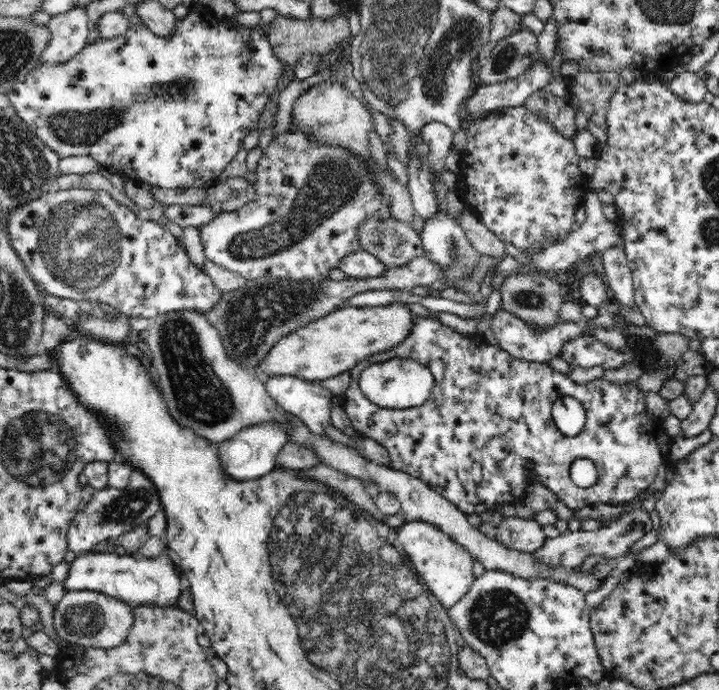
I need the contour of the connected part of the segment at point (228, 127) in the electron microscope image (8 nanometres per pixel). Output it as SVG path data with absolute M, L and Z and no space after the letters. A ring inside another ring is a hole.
M190 12L184 18L177 19L176 28L167 37L154 34L144 23L130 25L130 28L120 36L98 39L82 48L81 52L62 64L42 64L32 69L24 82L14 85L6 92L16 115L26 123L28 129L59 158L68 156L90 156L102 167L115 169L126 179L137 180L160 189L206 189L214 187L224 168L232 162L243 148L243 141L257 128L264 106L272 98L280 78L284 76L284 63L276 58L270 41L266 41L266 31L262 31L260 24L255 28L246 28L231 23L229 19L214 18L210 12Z

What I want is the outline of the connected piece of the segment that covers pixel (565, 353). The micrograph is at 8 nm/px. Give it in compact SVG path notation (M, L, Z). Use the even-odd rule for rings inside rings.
M584 334L576 335L575 338L570 338L564 342L559 355L574 367L582 366L586 369L593 366L618 368L620 364L624 364L632 358L632 350L628 350L626 354L620 354L594 335Z

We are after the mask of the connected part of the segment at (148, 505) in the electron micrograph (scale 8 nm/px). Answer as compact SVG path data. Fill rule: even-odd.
M132 470L130 482L123 489L108 486L102 490L96 490L89 503L83 504L76 513L74 520L68 529L69 550L76 555L90 553L94 546L109 538L116 539L117 536L128 532L136 526L146 526L147 520L162 508L160 497L156 487L151 480L139 470Z

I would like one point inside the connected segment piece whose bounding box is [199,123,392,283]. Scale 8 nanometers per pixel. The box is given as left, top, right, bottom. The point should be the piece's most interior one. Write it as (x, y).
(298, 232)

